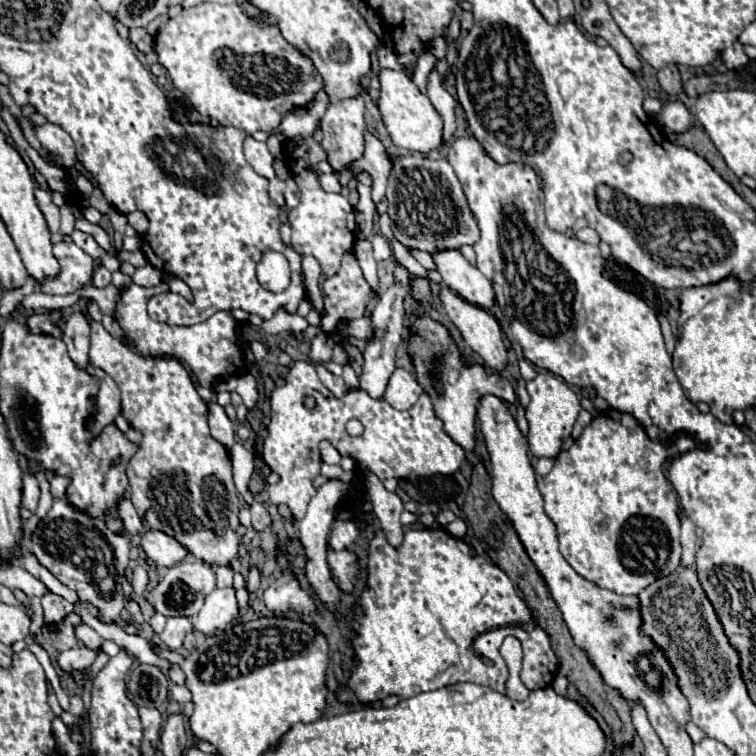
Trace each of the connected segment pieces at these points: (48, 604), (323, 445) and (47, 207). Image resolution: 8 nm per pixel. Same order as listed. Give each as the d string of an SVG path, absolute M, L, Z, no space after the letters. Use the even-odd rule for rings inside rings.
M55 593L43 595L41 605L45 611L45 625L61 625L63 619L73 613L73 605Z
M321 441L319 443L319 451L321 451L321 461L323 463L339 463L341 461L339 451L329 441Z
M37 187L37 189L35 189L35 199L37 199L37 203L39 203L41 213L45 215L45 221L47 221L49 231L51 231L51 233L59 231L59 207L51 201L51 195L49 195L47 191L43 191L43 189Z

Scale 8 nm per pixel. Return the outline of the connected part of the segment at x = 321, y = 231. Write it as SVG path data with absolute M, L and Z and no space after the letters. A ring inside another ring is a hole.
M319 131L311 139L295 137L297 147L291 153L291 169L293 169L293 179L301 189L301 203L289 211L289 225L291 225L291 245L299 255L313 255L325 275L335 275L341 267L341 257L353 247L355 235L353 235L353 225L349 225L349 215L351 205L349 201L339 195L339 193L327 193L319 187L317 175L309 169L309 165L323 161L323 149L319 147Z

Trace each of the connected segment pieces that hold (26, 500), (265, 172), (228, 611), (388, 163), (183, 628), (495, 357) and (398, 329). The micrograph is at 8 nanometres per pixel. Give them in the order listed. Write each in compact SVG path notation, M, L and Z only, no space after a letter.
M27 473L23 475L23 507L29 511L35 511L39 503L39 485L35 475Z
M247 135L247 139L245 139L245 159L255 169L255 173L259 173L261 177L265 177L265 179L273 179L275 177L273 155L269 153L265 143L255 141L251 135Z
M215 589L211 591L211 595L207 595L205 605L195 619L195 629L203 635L213 635L215 631L225 629L225 625L229 625L237 615L239 607L235 599L235 589Z
M365 131L365 155L357 163L357 167L363 167L373 177L373 201L375 203L385 201L387 177L393 169L393 157L387 155L383 143L369 131Z
M167 617L167 625L161 633L161 641L173 651L181 651L183 639L191 631L193 631L193 619L191 617Z
M443 287L439 291L439 299L441 299L441 303L443 303L449 319L461 331L461 335L469 343L469 347L477 355L483 357L483 361L485 361L487 367L491 367L493 371L501 371L505 367L505 363L507 363L507 349L505 349L505 343L503 343L503 331L501 331L501 325L497 323L497 319L487 309L471 305L469 301L465 301L463 297L459 297L457 293L453 293L447 287Z
M397 267L395 269L395 285L391 285L385 293L383 299L379 299L379 309L375 309L371 313L371 321L373 321L373 339L367 341L367 347L363 351L365 357L365 365L363 365L363 373L361 373L361 389L365 393L369 393L373 399L383 399L387 381L391 377L391 373L395 371L395 351L399 347L399 339L403 339L403 331L405 331L405 307L403 307L403 299L407 295L407 283L409 283L409 271L405 267Z

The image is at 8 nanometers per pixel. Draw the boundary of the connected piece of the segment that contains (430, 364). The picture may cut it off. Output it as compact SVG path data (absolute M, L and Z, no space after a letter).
M417 315L411 325L411 335L407 341L407 353L411 355L417 383L431 397L435 415L443 421L445 433L459 445L463 451L475 451L475 407L479 395L489 391L497 393L497 397L505 397L507 403L515 403L513 385L503 379L503 389L497 385L501 381L499 373L487 373L487 369L479 363L467 365L461 359L461 349L453 341L449 329L439 321L433 321L429 315Z

